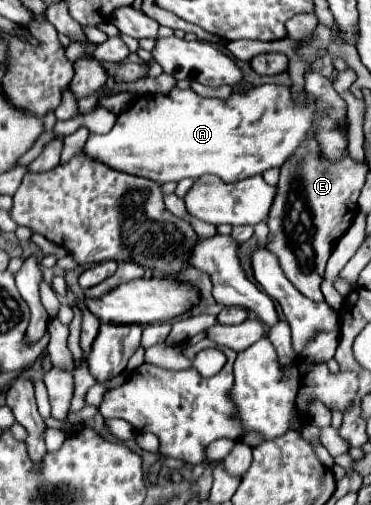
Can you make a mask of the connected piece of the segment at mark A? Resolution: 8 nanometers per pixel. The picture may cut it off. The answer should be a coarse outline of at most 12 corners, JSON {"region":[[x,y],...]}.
{"region":[[288,85],[140,95],[82,153],[156,183],[280,167],[316,123]]}

